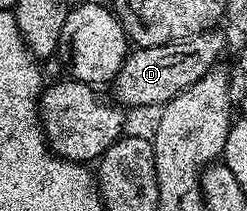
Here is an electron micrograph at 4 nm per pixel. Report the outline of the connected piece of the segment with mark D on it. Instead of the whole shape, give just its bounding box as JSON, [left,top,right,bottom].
[111,30,225,109]

